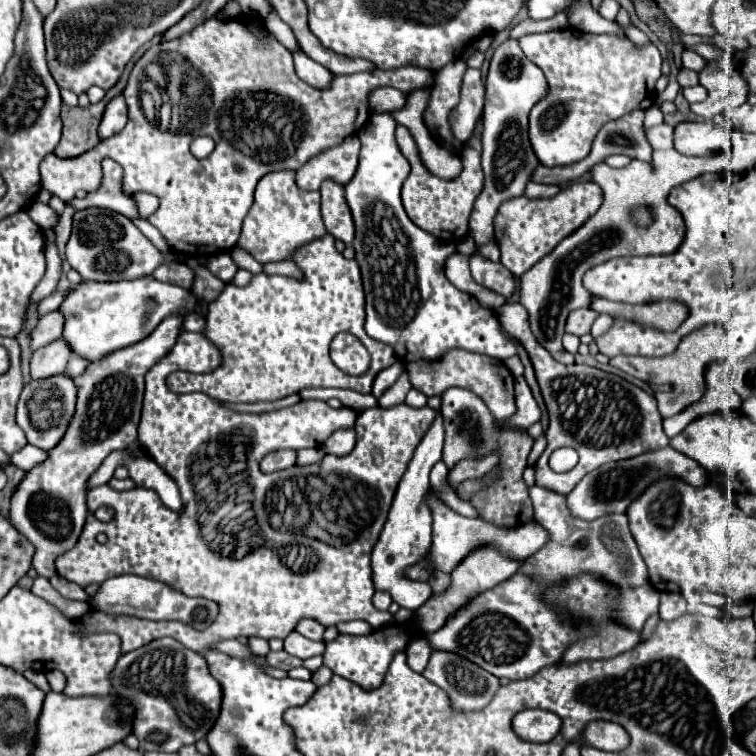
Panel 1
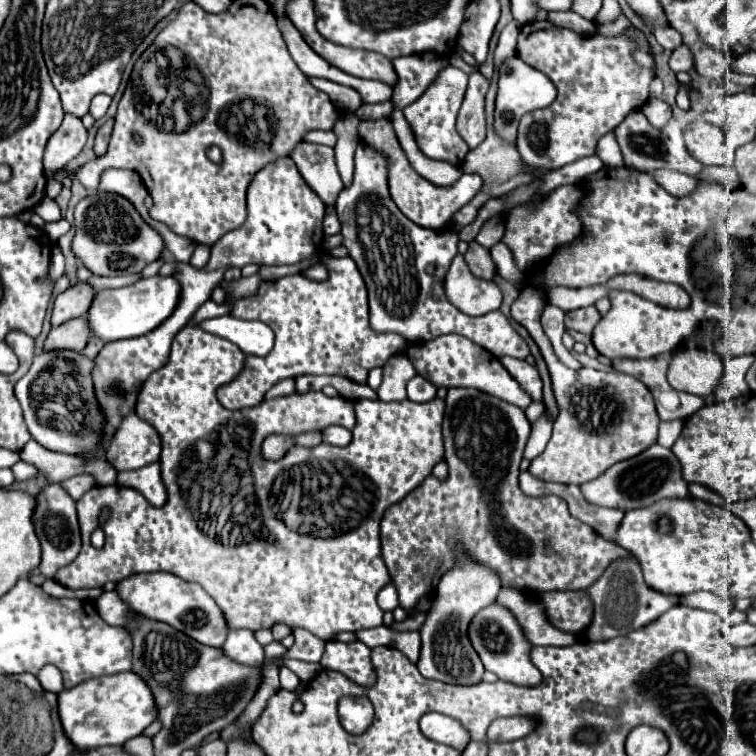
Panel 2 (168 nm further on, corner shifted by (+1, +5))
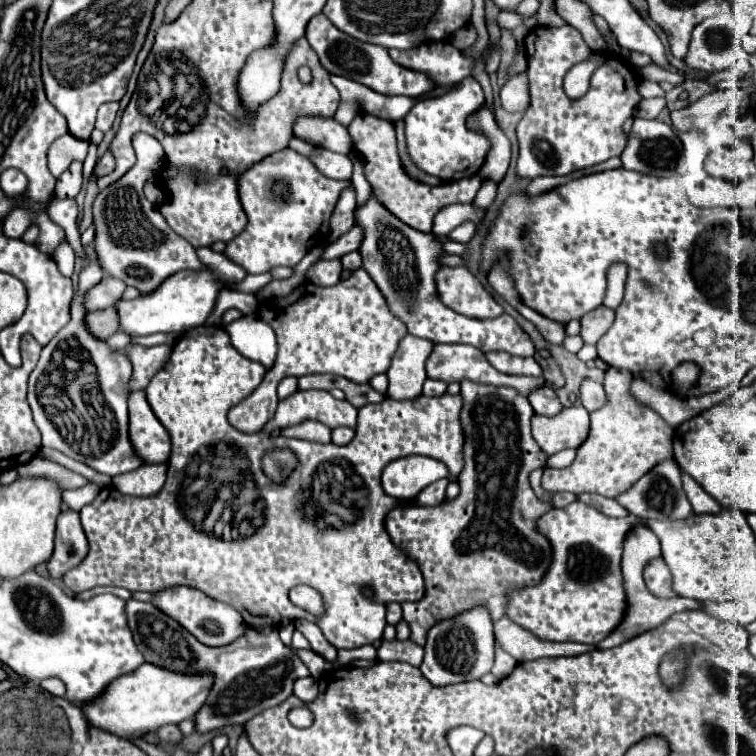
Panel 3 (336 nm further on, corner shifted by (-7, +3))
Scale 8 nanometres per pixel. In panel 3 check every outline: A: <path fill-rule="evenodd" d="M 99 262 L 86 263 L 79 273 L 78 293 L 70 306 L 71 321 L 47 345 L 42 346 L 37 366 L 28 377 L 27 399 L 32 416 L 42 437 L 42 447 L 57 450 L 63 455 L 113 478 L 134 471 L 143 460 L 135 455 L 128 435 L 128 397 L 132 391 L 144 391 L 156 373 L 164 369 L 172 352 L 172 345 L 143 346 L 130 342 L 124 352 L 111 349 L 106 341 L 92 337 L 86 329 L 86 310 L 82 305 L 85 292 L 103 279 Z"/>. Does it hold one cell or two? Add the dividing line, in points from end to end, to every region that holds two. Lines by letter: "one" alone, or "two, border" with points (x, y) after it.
A: two, border (124, 352), (123, 354), (131, 366), (131, 374), (127, 383), (130, 391)

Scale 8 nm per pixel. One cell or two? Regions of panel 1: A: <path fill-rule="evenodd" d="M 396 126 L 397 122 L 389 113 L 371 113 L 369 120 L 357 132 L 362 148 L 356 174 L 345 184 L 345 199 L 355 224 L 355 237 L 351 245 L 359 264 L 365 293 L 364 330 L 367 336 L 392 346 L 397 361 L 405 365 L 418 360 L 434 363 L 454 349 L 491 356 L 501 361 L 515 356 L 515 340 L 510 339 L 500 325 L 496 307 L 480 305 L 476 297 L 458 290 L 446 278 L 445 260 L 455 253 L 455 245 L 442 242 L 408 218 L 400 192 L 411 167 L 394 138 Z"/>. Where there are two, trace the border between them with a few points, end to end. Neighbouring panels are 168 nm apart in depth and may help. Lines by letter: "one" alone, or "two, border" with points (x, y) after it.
A: one

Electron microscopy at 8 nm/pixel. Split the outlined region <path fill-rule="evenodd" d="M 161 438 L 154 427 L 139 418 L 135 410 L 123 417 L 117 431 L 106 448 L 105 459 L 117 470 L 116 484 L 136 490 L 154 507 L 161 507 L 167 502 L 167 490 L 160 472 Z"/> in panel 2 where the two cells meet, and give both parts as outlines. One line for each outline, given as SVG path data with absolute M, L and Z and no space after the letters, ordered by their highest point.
M133 410L123 417L104 457L117 472L128 471L158 462L161 450L157 431Z
M159 462L139 469L118 471L116 484L139 491L154 507L161 507L167 502L167 490L162 481Z

